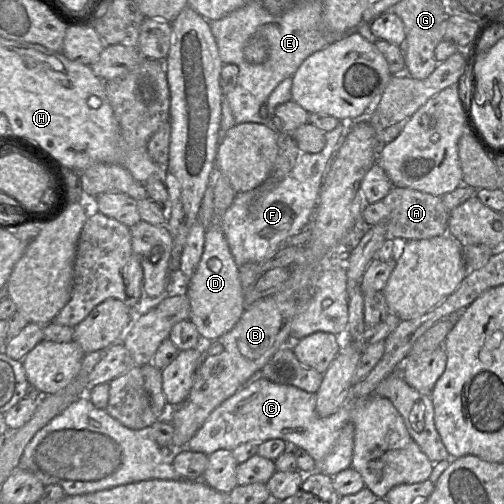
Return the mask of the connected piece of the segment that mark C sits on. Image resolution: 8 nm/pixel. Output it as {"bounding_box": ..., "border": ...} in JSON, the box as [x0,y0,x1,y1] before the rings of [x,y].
{"bounding_box":[185,377,357,477],"border":[[[261,377],[244,385],[215,408],[185,448],[209,456],[220,449],[232,451],[246,442],[282,439],[290,447],[299,447],[308,452],[317,464],[316,471],[333,477],[351,467],[354,443],[351,408],[357,402],[349,400],[330,416],[320,417],[316,411],[316,393],[276,384]]]}

